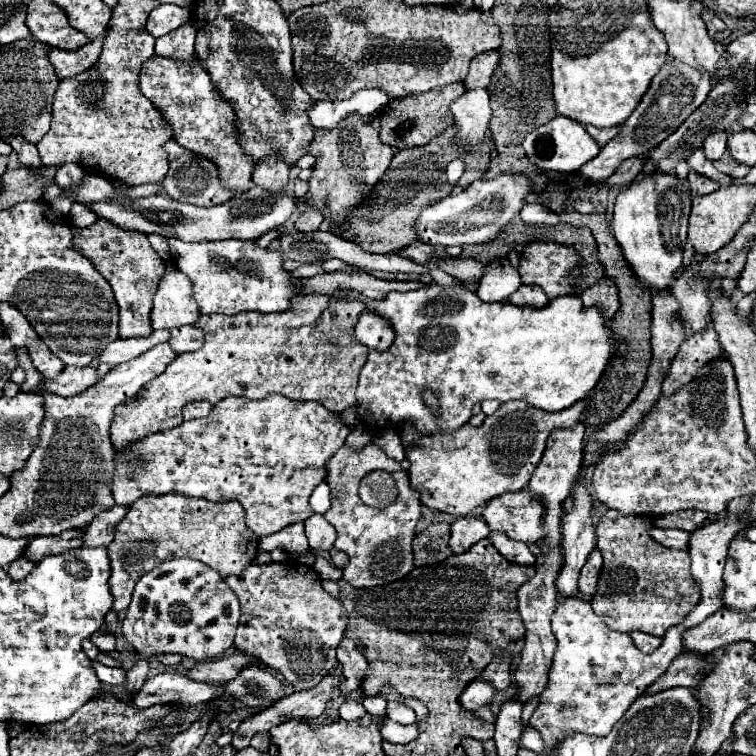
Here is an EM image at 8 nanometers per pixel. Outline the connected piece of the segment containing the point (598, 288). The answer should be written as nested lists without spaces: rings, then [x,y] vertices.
[[[602,278],[600,282],[596,282],[586,292],[582,292],[580,298],[586,308],[598,304],[606,322],[610,322],[614,312],[618,310],[618,292],[616,292],[616,286],[610,278]]]

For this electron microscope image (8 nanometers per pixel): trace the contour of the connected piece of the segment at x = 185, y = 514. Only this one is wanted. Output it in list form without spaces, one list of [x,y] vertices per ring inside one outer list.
[[[182,494],[142,496],[116,526],[112,544],[108,546],[112,576],[110,592],[114,596],[112,610],[118,614],[128,608],[134,584],[142,574],[168,558],[188,556],[202,560],[214,568],[222,578],[240,574],[250,566],[258,552],[258,536],[246,526],[246,512],[240,502],[208,502],[202,498],[188,498]]]

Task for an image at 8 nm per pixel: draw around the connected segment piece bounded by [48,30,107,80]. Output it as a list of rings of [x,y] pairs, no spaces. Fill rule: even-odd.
[[[107,30],[98,36],[98,40],[88,42],[86,46],[82,46],[80,50],[74,52],[66,52],[66,50],[58,50],[58,48],[50,48],[50,64],[54,66],[58,78],[70,78],[74,74],[80,74],[84,70],[88,70],[100,56],[100,48],[104,44],[107,37]]]

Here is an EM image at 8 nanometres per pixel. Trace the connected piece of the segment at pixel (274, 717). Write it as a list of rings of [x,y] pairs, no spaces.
[[[336,664],[336,668],[330,670],[330,674],[326,674],[326,678],[322,678],[322,682],[320,682],[318,686],[314,686],[314,688],[310,688],[310,690],[304,690],[304,692],[294,692],[294,694],[290,694],[290,696],[284,696],[284,698],[282,698],[280,702],[276,702],[274,706],[270,706],[270,708],[266,708],[266,710],[260,710],[260,712],[256,712],[252,718],[244,720],[244,722],[238,726],[238,730],[234,732],[234,736],[232,736],[232,746],[234,746],[236,750],[242,750],[242,748],[246,748],[246,746],[250,744],[250,738],[252,738],[254,734],[264,732],[264,730],[270,730],[272,726],[278,726],[278,724],[282,724],[282,722],[286,722],[286,720],[290,720],[290,718],[318,718],[318,716],[326,710],[326,702],[330,700],[330,694],[334,692],[335,688],[340,688],[342,670],[344,670],[344,666],[342,666],[342,664]]]

